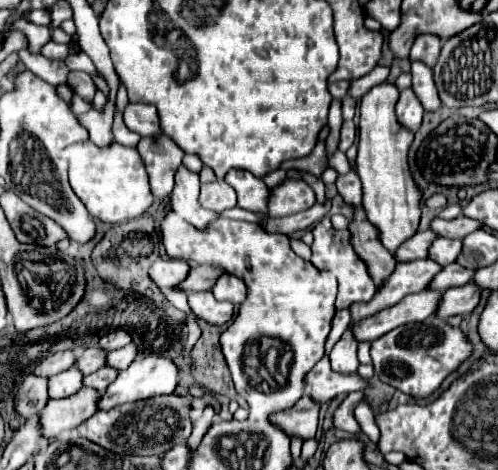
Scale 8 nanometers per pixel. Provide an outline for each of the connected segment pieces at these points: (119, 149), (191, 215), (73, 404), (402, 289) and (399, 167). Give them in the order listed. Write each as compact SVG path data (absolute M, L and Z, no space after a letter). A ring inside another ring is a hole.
M90 141L68 147L70 161L70 185L74 193L86 203L86 209L94 219L104 223L120 223L140 217L154 201L150 191L148 173L136 147L124 147L112 141L106 147L96 147Z
M182 165L176 173L176 187L172 191L172 209L194 227L204 229L210 222L219 218L219 214L200 207L196 183L200 183L198 175Z
M84 387L82 391L64 397L64 399L50 399L50 403L40 411L42 423L42 439L40 451L46 451L46 441L56 439L62 431L70 431L84 423L98 411L98 401L102 391L94 391L92 387Z
M418 259L408 263L398 263L394 269L394 275L390 275L390 281L386 281L386 287L376 293L376 297L370 303L356 303L350 307L352 319L368 319L370 315L376 315L378 311L398 303L410 293L418 293L430 285L436 273L442 271L442 265L438 265L432 259Z
M380 83L374 85L362 99L360 99L360 127L358 127L358 159L356 169L362 179L364 189L364 209L368 221L380 231L380 243L396 255L396 249L410 239L420 225L420 207L422 207L422 189L414 183L408 151L414 141L414 133L400 125L394 105L400 97L400 91L394 83ZM414 195L414 203L412 203ZM418 197L418 203L416 203Z

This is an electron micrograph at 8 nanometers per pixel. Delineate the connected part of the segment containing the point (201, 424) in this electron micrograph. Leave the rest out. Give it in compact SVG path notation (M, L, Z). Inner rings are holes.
M207 407L206 409L212 409L213 415L209 414L209 416L207 416L204 413L202 413L201 417L195 422L192 433L187 442L189 448L192 451L196 450L203 436L205 435L205 433L207 432L207 430L213 422L213 417L215 415L213 408ZM208 420L210 420L210 422L208 422Z

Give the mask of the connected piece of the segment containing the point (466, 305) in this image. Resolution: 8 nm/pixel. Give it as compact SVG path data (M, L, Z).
M468 283L462 287L448 289L442 297L442 307L438 307L438 317L450 317L450 315L466 315L472 313L482 297L482 287L476 283Z

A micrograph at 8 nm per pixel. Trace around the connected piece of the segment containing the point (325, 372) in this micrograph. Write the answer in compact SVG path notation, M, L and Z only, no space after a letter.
M324 355L314 371L310 371L310 377L306 377L306 389L310 389L310 395L318 399L320 403L328 403L336 395L350 393L350 391L366 391L368 381L362 379L358 373L338 373L330 367L328 357Z

